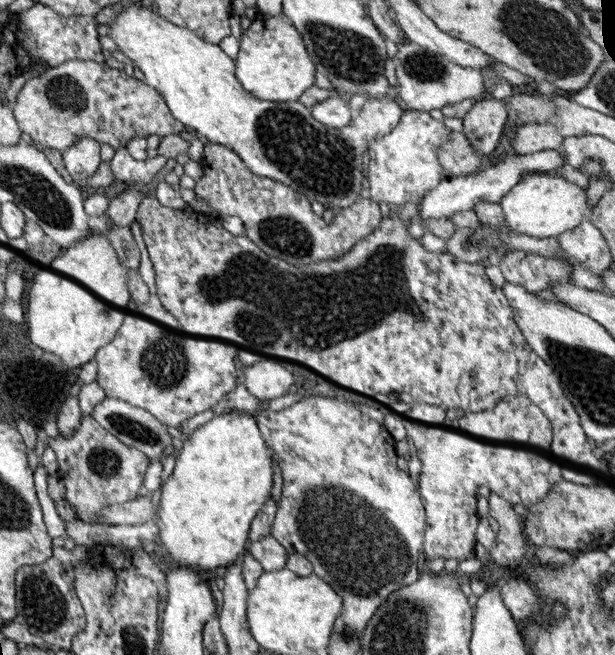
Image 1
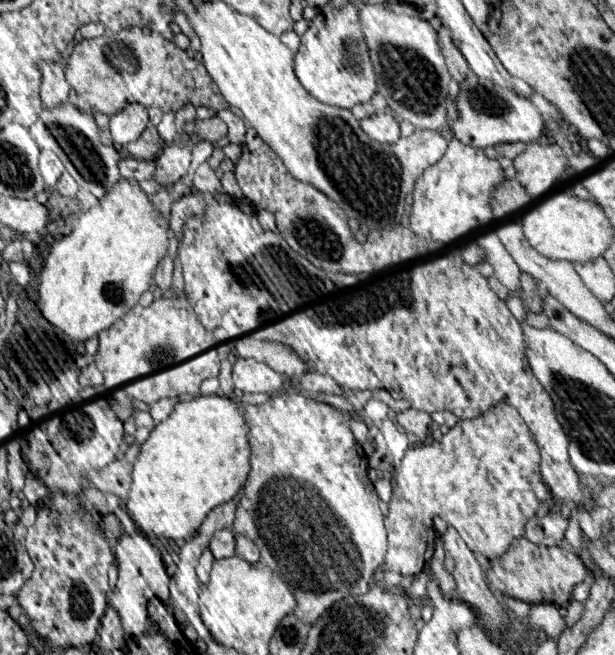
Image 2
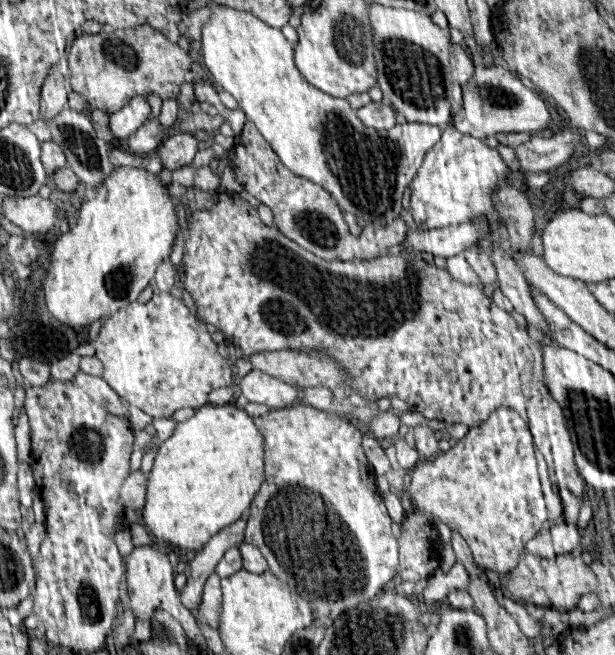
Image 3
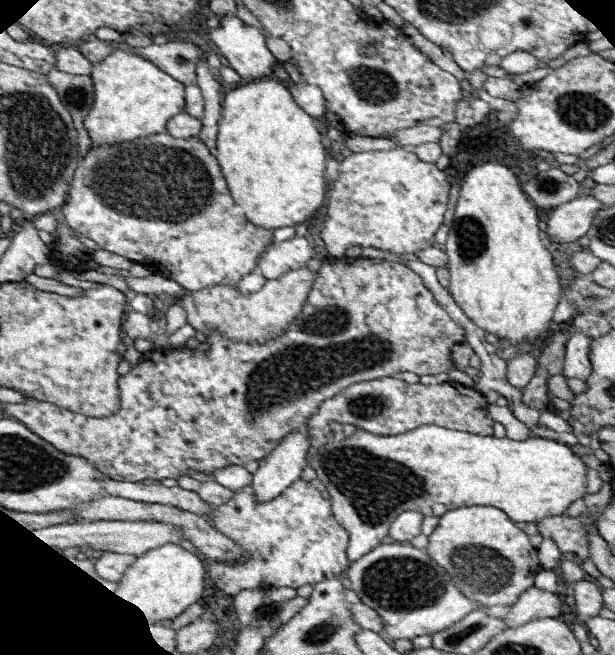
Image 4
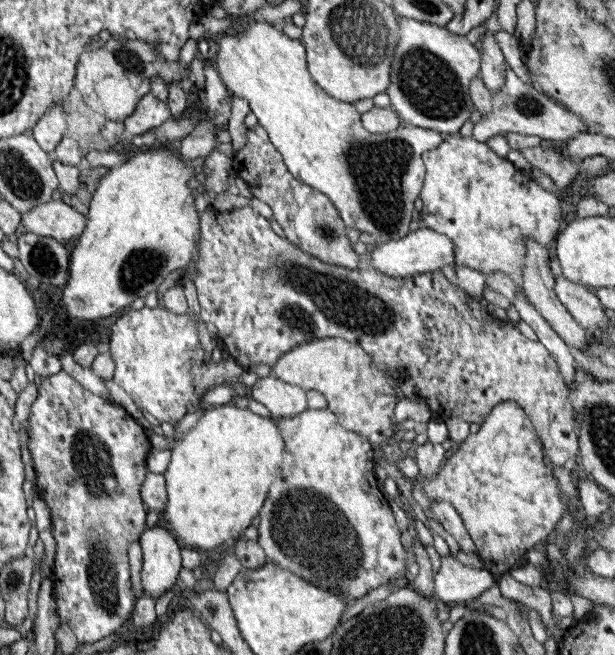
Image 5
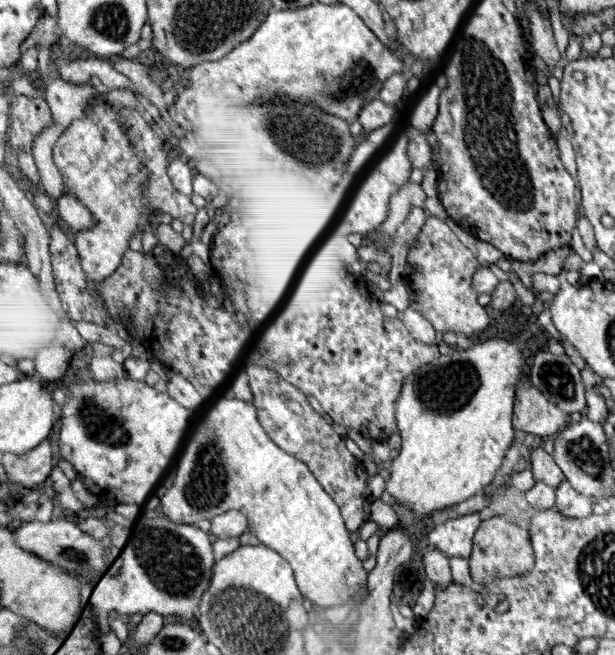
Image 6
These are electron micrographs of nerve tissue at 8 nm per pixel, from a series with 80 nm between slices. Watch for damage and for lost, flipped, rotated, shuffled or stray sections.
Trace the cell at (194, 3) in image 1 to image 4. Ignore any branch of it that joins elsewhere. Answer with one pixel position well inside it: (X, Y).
(568, 536)

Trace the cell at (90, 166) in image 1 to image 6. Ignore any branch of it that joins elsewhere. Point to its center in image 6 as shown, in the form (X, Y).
(453, 538)

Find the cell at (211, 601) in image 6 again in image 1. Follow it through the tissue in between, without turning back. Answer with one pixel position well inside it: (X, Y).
(272, 62)

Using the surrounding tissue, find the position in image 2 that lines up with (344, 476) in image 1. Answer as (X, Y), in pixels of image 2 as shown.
(307, 476)

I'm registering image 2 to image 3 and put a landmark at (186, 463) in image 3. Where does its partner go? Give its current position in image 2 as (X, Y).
(181, 452)

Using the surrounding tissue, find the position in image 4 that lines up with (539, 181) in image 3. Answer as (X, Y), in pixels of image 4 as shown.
(247, 595)

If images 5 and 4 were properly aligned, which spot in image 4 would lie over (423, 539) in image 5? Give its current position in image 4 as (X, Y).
(76, 259)

